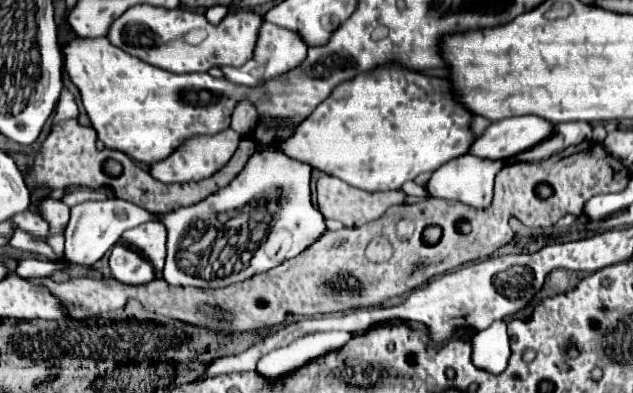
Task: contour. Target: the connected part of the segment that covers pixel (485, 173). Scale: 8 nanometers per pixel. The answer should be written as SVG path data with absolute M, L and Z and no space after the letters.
M462 155L454 161L448 161L446 165L442 165L436 173L432 173L432 179L428 181L426 189L430 193L430 197L442 197L442 199L450 199L450 201L460 201L472 207L488 207L490 199L492 199L492 187L494 187L494 177L498 175L498 171L504 167L502 161L490 161L490 159L480 159L474 155Z

